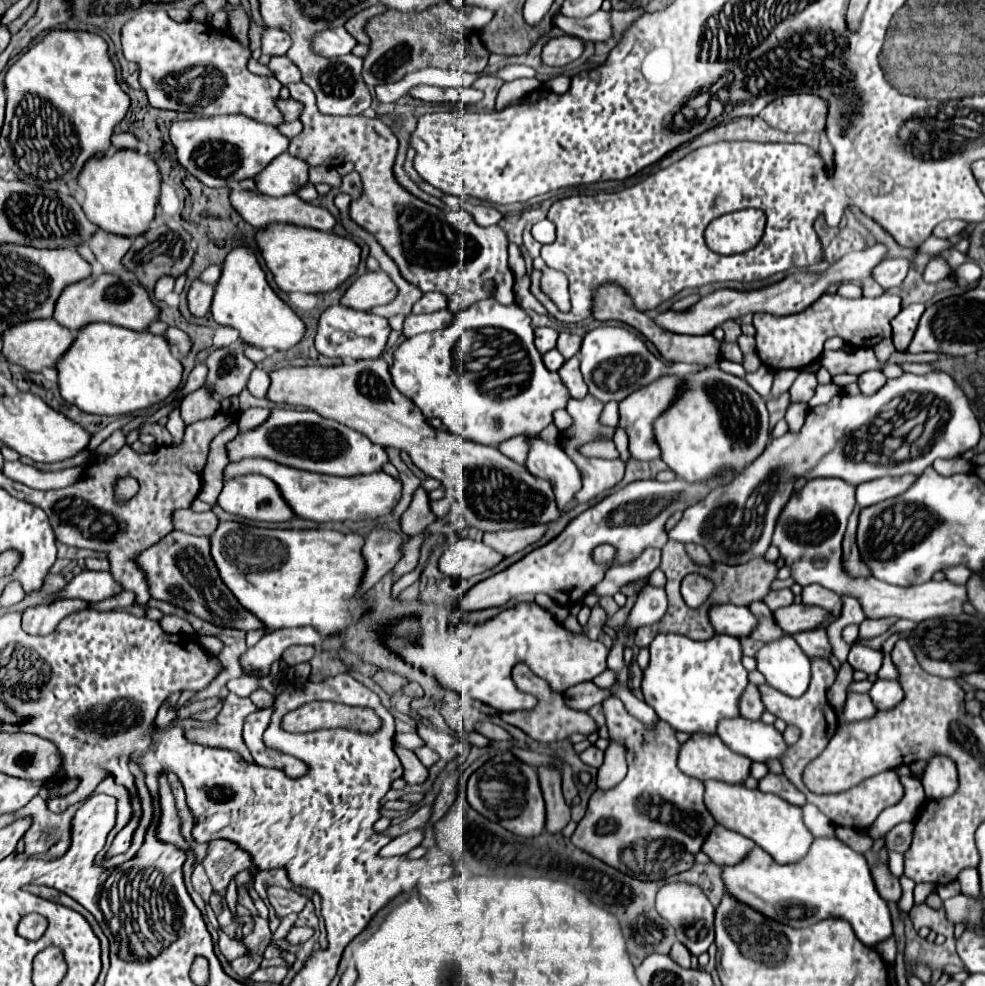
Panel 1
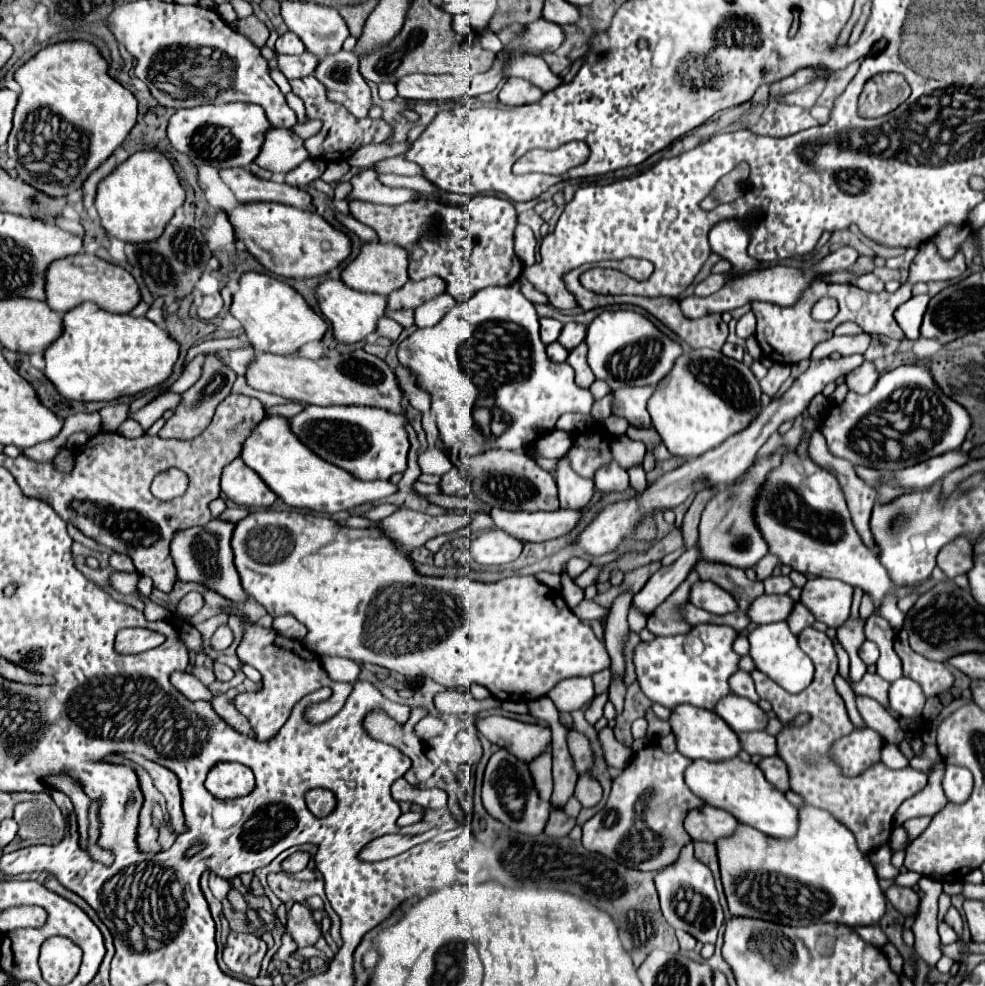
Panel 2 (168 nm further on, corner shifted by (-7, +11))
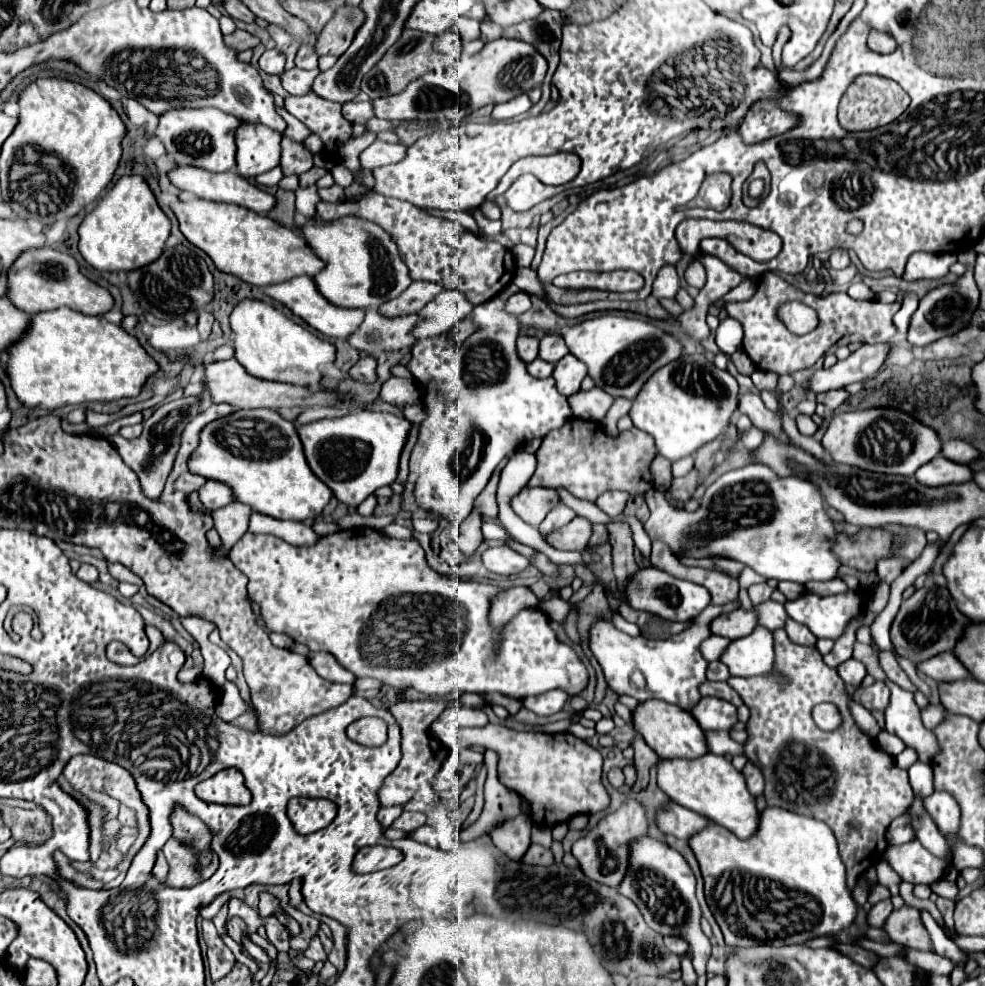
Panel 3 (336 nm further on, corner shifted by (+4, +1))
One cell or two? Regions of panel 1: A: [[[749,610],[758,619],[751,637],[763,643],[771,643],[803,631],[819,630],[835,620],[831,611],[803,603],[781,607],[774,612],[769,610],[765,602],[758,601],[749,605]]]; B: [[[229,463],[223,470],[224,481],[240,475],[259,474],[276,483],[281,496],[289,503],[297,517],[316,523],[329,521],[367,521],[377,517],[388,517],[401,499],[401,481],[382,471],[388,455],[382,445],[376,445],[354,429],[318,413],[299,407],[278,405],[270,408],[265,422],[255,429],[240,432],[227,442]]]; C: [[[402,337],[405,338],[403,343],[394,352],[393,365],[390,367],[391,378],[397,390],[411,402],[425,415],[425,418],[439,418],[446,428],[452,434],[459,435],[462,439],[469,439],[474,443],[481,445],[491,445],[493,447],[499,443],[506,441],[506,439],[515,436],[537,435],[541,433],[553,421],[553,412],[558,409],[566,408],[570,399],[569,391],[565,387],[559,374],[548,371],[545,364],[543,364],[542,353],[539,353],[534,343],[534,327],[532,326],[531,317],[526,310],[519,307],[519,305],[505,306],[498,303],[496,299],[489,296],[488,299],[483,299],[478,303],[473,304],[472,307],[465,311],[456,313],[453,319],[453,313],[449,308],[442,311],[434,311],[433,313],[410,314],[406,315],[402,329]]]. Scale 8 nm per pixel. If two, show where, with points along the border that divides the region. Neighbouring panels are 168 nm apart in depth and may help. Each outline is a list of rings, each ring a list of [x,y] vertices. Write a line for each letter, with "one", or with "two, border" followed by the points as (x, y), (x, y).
A: two, border (773, 611), (772, 615), (777, 624), (788, 635)
B: two, border (229, 463), (248, 457), (267, 458), (301, 470), (340, 476), (381, 470)
C: two, border (454, 320), (444, 328), (421, 332), (405, 338)

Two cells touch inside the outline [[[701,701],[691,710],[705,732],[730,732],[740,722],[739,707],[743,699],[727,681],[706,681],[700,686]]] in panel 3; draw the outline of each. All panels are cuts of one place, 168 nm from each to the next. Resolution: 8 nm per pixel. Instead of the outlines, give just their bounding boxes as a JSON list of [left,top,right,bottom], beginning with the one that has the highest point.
[[700,681,744,707],[690,697,740,732]]

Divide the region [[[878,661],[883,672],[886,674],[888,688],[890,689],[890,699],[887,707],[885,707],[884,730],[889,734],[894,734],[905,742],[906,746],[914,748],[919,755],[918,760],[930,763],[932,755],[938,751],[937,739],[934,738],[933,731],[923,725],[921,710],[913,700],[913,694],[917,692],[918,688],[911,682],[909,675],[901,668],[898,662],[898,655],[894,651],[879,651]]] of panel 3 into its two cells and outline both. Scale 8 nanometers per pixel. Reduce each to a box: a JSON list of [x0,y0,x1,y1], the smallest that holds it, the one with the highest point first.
[[878,651,917,694],[884,681,938,763]]

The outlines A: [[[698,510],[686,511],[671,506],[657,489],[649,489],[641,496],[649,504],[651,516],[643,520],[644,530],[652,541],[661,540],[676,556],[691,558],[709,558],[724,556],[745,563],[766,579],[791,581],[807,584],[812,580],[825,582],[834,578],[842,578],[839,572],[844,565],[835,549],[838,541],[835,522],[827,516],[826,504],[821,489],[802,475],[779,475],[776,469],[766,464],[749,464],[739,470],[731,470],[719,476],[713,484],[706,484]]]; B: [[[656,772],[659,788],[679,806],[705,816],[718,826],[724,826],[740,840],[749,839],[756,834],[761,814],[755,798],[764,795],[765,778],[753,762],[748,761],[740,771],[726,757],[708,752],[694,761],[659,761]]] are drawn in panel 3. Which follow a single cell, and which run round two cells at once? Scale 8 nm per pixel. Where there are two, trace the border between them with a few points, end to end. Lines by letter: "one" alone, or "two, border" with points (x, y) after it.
A: one
B: two, border (742, 771), (746, 787), (755, 797)

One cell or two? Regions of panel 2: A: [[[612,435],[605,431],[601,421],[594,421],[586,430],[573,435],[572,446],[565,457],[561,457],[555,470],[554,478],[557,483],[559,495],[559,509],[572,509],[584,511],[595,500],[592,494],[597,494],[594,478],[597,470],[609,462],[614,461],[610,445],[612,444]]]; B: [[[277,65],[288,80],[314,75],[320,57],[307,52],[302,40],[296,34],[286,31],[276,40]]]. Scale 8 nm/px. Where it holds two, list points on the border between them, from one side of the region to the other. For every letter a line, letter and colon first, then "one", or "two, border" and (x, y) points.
A: two, border (566, 456), (568, 463), (578, 474), (593, 481)
B: two, border (306, 51), (298, 54), (278, 55)

